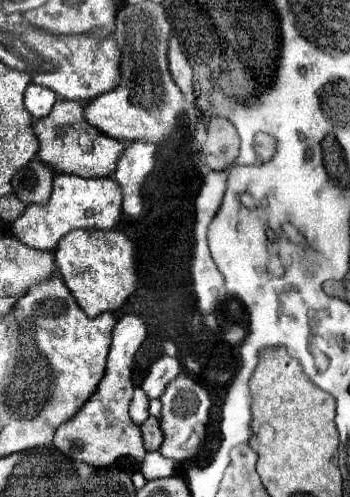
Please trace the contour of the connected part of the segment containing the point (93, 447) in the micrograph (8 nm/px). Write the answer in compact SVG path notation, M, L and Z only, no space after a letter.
M123 316L115 328L113 328L113 342L111 350L107 356L107 370L103 380L99 382L95 394L85 402L85 406L61 428L57 428L53 444L55 448L79 462L91 464L95 468L99 466L111 466L117 458L131 456L135 460L143 460L145 448L143 448L143 438L139 432L139 426L135 426L127 414L129 402L133 396L133 382L131 382L131 366L133 358L143 344L147 336L145 324L139 316Z

